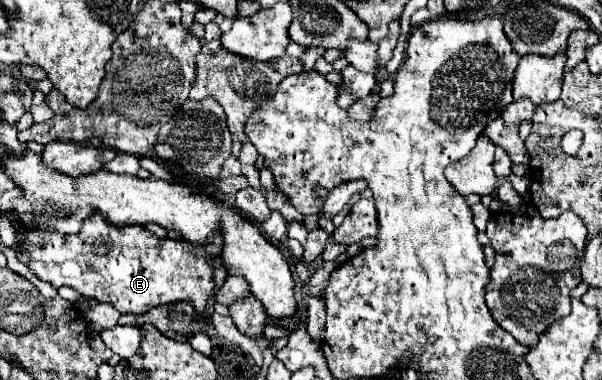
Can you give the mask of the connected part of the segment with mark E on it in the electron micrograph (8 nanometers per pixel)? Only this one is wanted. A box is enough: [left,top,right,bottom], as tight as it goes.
[20,212,220,316]

